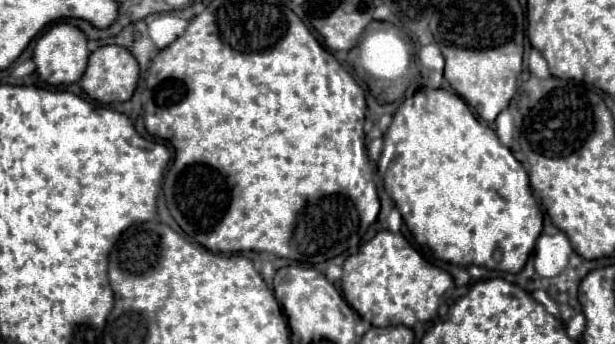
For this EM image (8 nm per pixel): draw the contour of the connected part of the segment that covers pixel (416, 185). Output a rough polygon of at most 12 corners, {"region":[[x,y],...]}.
{"region":[[419,89],[378,174],[439,259],[519,273],[527,171],[467,103]]}

